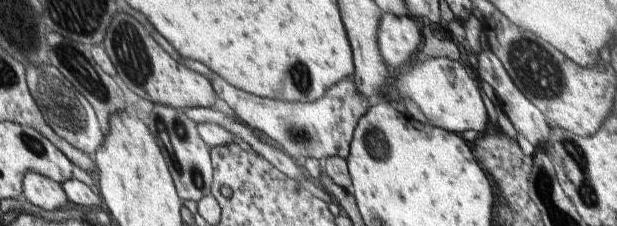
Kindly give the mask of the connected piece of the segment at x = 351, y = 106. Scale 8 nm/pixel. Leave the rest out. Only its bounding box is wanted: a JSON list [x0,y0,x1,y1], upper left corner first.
[207,72,370,162]

